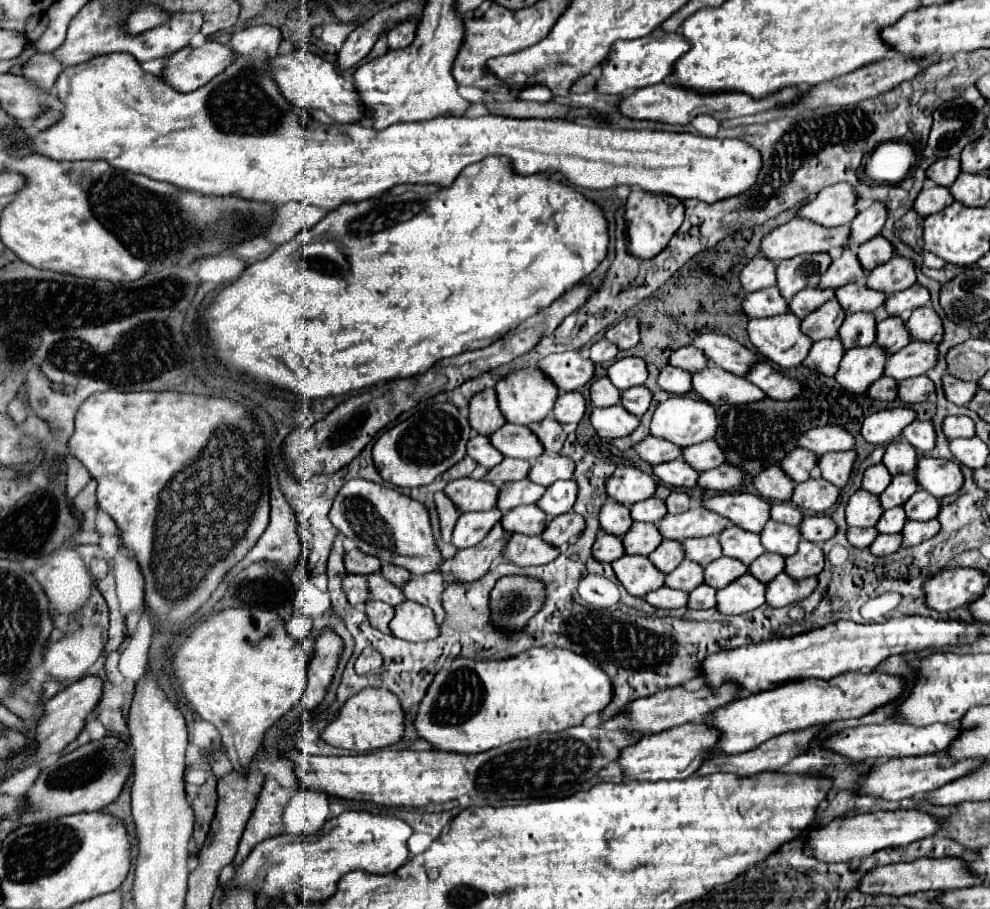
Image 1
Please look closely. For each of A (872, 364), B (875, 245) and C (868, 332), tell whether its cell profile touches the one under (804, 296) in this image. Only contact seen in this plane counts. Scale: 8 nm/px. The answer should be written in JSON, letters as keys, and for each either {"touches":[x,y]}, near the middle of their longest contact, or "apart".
{"A":"apart","B":"apart","C":"apart"}

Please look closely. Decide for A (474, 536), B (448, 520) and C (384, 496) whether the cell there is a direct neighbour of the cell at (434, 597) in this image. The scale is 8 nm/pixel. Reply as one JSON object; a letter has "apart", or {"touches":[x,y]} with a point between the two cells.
{"A":"apart","B":"apart","C":{"touches":[423,574]}}

